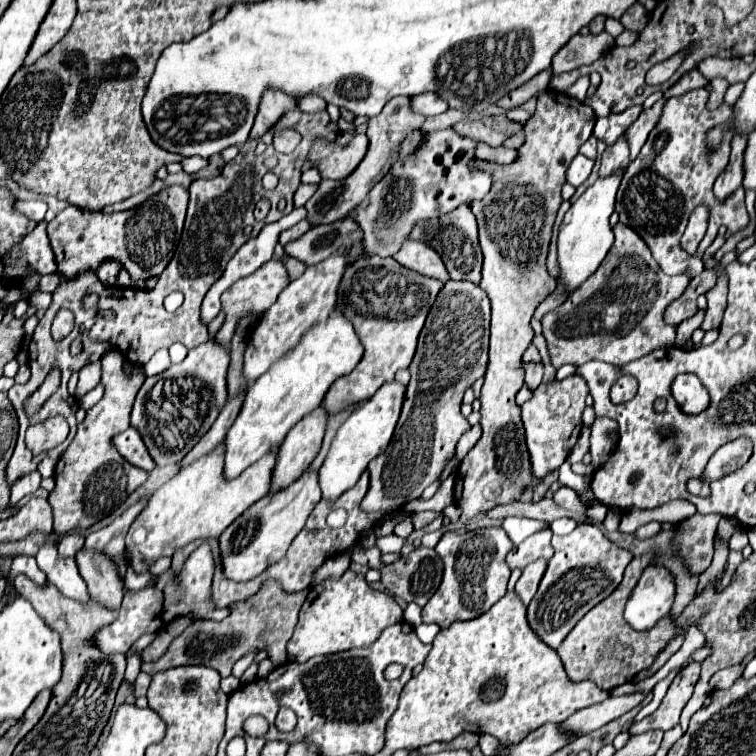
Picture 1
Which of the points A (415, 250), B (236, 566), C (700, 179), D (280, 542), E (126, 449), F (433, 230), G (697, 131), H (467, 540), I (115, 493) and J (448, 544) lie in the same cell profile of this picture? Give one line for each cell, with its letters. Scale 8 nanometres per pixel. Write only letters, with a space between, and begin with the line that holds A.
A
B D
C G
E
F
H J
I

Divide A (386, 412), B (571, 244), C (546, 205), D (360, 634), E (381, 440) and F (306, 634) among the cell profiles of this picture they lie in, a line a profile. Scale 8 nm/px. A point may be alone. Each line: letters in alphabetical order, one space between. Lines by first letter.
A E
B
C
D F

